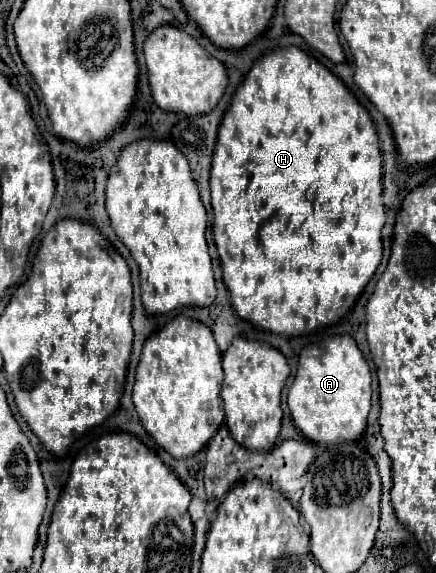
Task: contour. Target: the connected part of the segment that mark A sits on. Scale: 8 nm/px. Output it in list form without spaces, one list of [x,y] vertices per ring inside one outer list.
[[[348,334],[332,336],[320,346],[306,346],[300,352],[298,374],[286,400],[294,426],[314,444],[330,446],[358,440],[366,430],[370,412],[370,382],[370,368]]]

